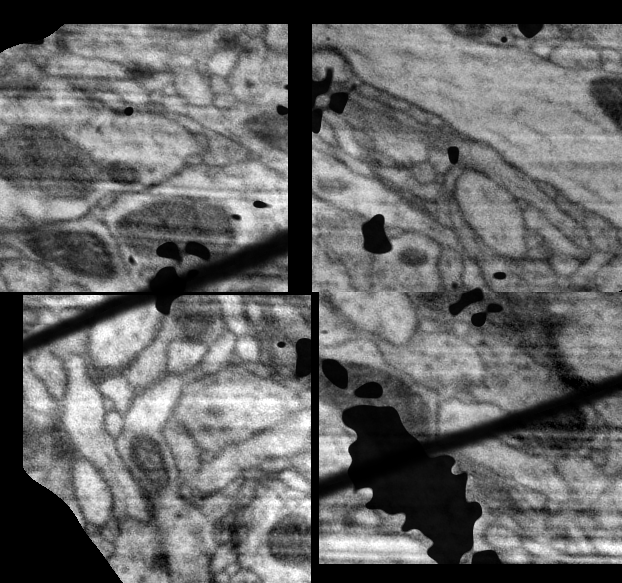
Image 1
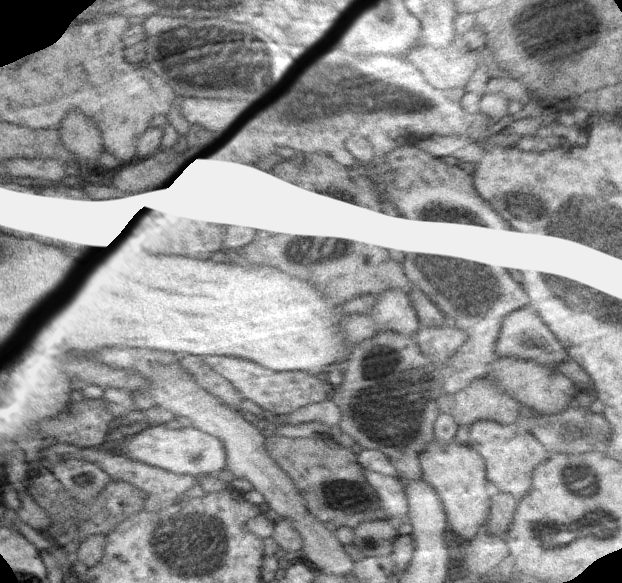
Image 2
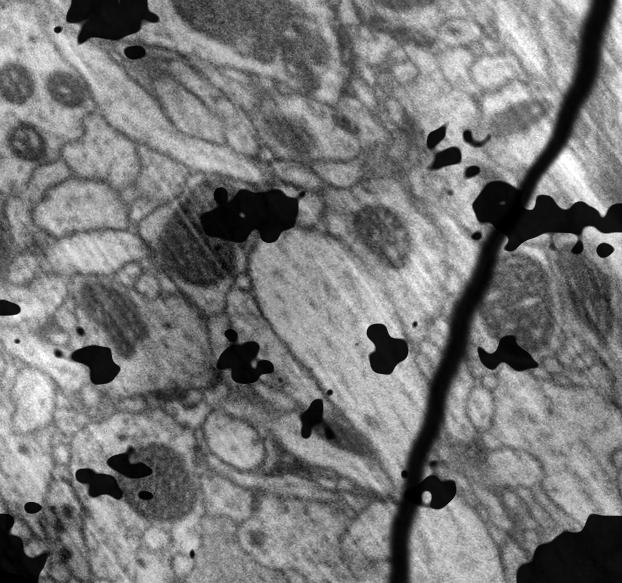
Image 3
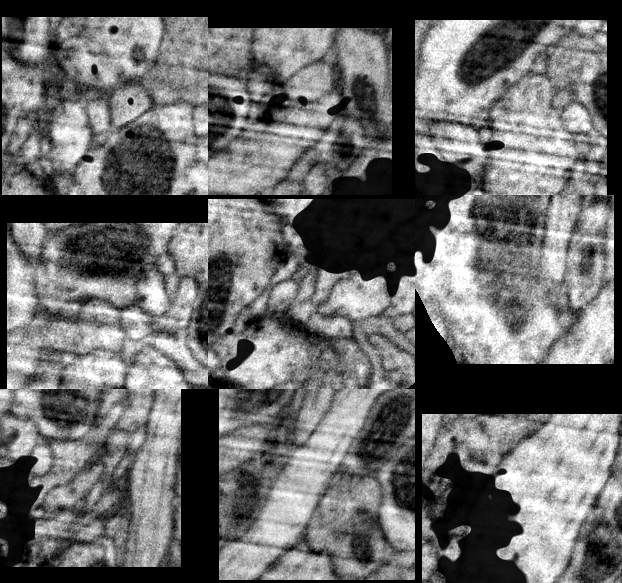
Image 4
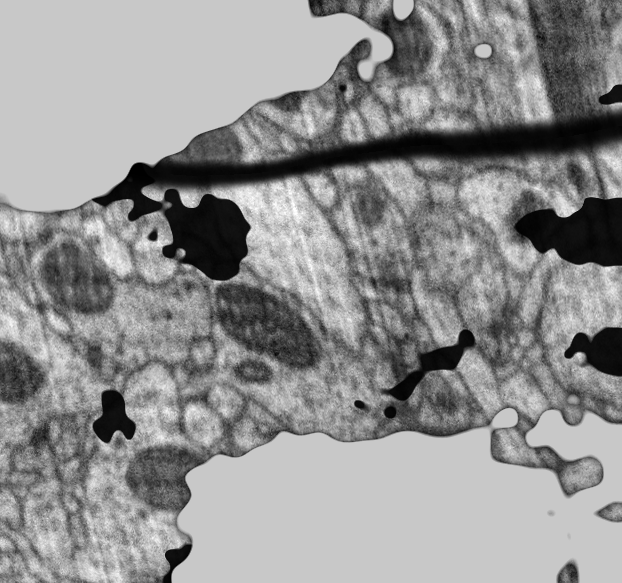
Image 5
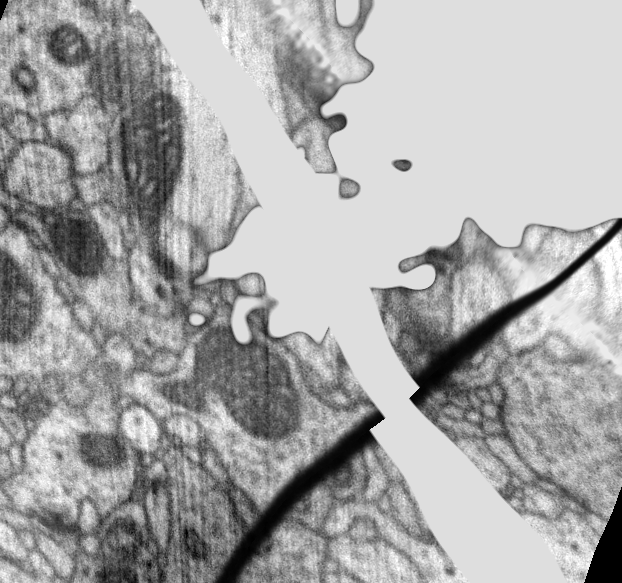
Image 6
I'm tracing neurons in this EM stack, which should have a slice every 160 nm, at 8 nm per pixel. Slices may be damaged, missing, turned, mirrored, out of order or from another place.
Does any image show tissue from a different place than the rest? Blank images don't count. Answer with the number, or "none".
none

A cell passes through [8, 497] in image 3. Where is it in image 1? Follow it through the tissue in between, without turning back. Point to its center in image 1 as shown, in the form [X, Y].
[164, 564]

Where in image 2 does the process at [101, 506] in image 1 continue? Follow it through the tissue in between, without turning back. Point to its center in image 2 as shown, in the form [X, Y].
[429, 569]

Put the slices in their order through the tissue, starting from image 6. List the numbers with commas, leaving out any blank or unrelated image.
6, 5, 4, 3, 2, 1

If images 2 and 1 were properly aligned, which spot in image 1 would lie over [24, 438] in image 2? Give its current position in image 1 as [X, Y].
[474, 237]

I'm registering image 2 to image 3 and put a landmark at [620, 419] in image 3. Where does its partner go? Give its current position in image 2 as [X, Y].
[79, 26]

